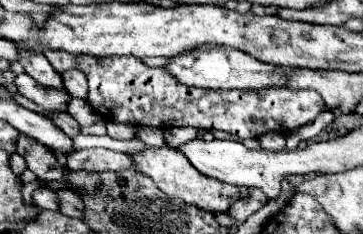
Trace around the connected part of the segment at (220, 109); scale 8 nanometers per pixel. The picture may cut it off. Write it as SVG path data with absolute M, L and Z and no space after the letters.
M47 49L41 51L53 69L57 73L63 73L67 69L81 69L89 79L89 105L103 115L107 121L119 121L129 125L145 125L145 127L157 127L157 129L169 129L169 127L199 127L209 131L227 131L235 139L247 139L247 137L261 137L269 131L277 133L291 133L299 129L301 125L311 123L321 111L325 111L325 101L317 91L311 89L285 89L285 91L205 91L197 87L185 87L179 83L167 69L151 69L137 57L93 57L93 55L73 55L65 51Z

